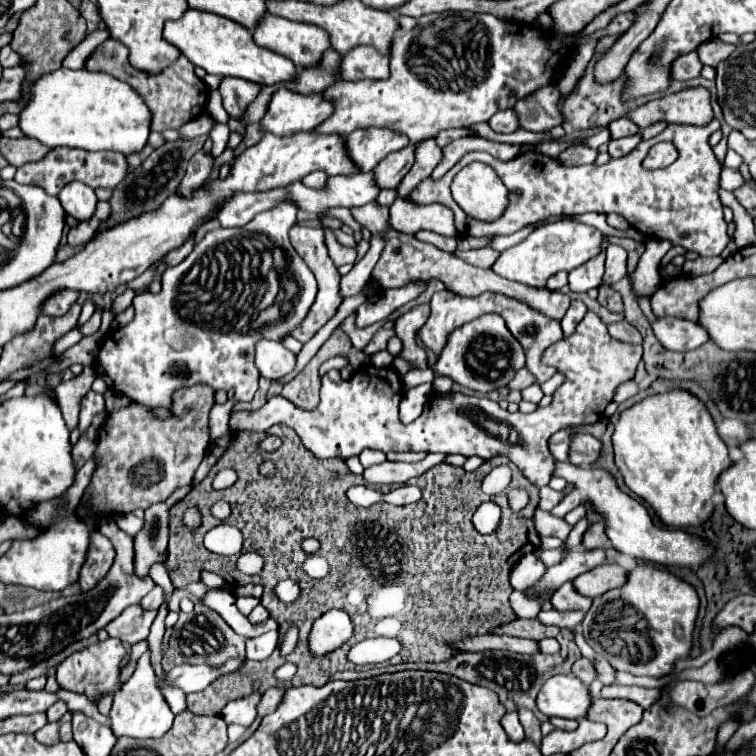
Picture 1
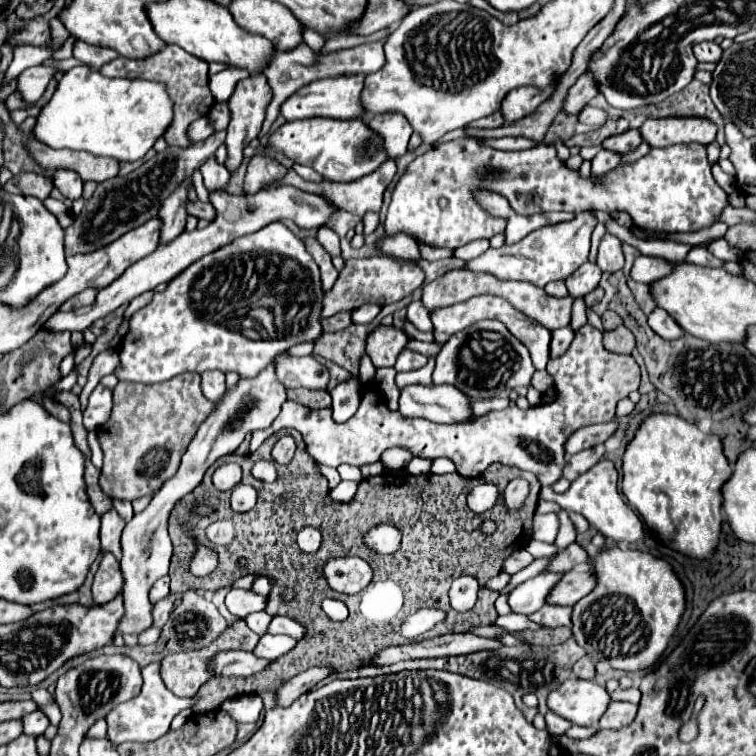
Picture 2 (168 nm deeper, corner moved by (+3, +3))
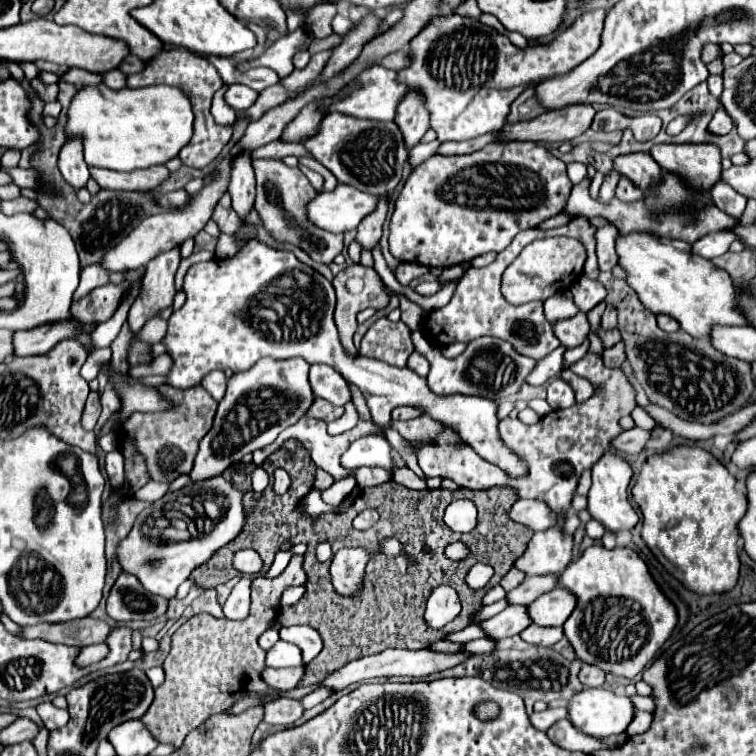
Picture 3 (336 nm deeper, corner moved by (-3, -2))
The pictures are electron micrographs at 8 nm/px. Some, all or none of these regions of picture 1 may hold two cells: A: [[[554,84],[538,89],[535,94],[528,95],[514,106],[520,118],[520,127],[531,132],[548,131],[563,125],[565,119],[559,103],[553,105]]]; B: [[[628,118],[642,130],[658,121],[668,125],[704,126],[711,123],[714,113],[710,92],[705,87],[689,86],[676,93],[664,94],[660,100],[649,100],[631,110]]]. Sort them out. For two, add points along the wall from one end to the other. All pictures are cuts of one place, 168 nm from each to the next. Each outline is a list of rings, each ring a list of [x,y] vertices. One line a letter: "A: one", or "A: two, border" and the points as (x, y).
A: one
B: one

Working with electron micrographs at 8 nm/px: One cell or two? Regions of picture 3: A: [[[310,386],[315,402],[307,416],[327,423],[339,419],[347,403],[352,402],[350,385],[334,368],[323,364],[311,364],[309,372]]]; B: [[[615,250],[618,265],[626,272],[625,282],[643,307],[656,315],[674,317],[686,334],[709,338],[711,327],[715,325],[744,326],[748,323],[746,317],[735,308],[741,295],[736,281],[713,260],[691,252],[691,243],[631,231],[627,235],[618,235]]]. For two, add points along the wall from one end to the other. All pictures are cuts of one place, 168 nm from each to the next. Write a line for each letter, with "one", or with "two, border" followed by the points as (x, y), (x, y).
A: two, border (315, 397), (324, 398), (332, 404), (342, 407)
B: one

